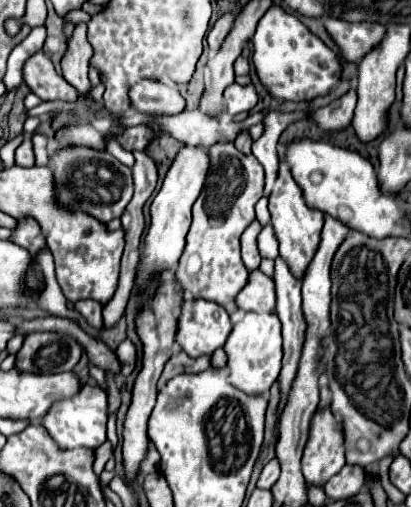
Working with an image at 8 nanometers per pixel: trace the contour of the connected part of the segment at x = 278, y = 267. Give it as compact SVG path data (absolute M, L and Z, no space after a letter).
M281 257L275 259L275 291L277 291L277 315L283 325L283 369L279 375L279 391L281 391L281 401L277 407L277 417L283 415L283 405L287 405L287 391L291 391L291 381L295 381L295 369L299 369L299 357L303 351L303 329L307 329L303 321L303 311L301 311L301 281L291 273L289 265L281 261Z

